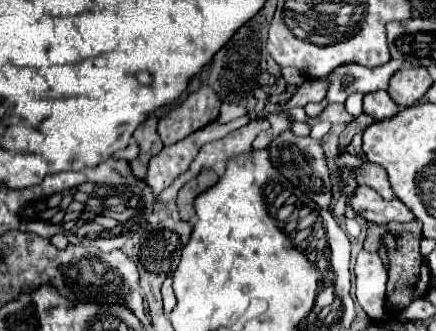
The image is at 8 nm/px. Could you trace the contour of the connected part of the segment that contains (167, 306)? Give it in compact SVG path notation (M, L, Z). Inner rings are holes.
M170 277L166 279L166 283L162 283L162 299L164 299L164 313L168 315L176 305L176 297L172 291L172 279Z

